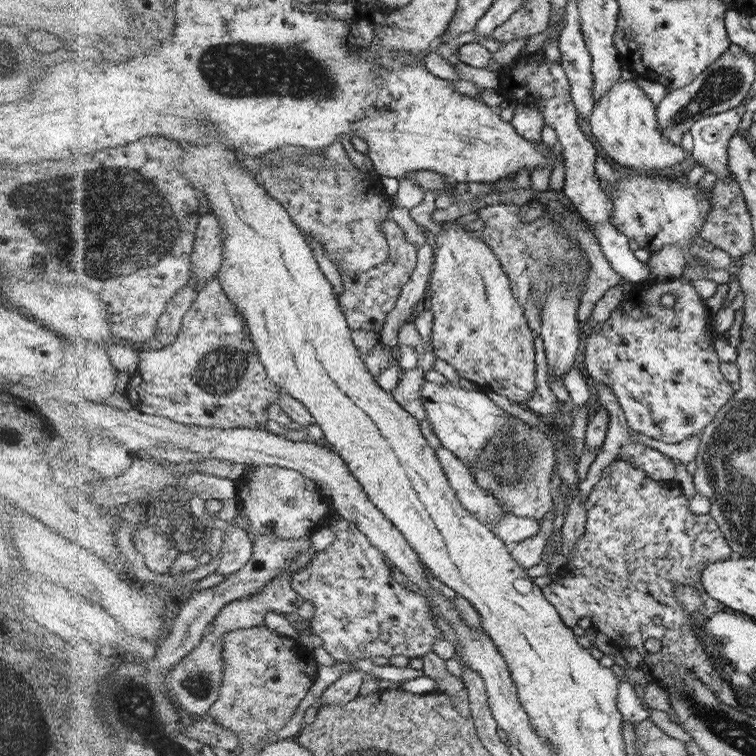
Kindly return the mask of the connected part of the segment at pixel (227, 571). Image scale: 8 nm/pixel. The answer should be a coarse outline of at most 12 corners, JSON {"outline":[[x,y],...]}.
{"outline":[[242,527],[225,532],[215,574],[230,576],[248,566],[256,539]]}

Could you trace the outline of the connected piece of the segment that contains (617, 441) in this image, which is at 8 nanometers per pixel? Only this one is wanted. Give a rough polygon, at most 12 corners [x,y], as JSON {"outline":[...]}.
{"outline":[[598,384],[609,414],[604,446],[578,485],[585,505],[603,469],[631,462],[652,480],[672,480],[679,461],[632,440],[623,408]]}

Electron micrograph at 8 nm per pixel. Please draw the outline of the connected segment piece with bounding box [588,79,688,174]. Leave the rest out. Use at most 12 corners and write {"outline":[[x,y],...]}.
{"outline":[[634,79],[595,103],[590,132],[613,165],[656,174],[688,158]]}

